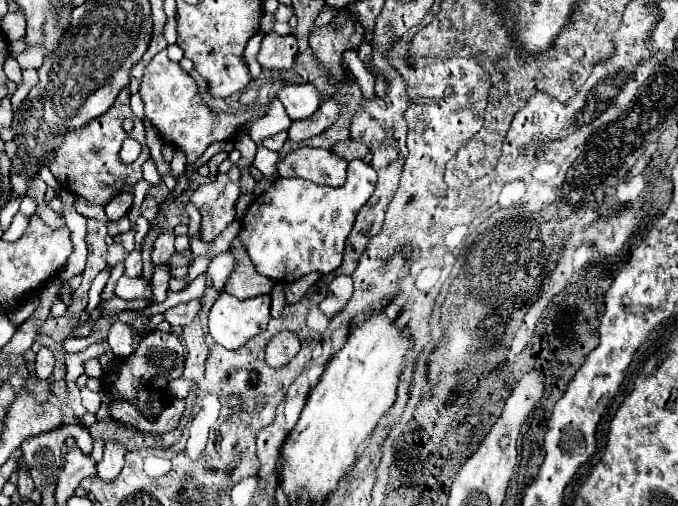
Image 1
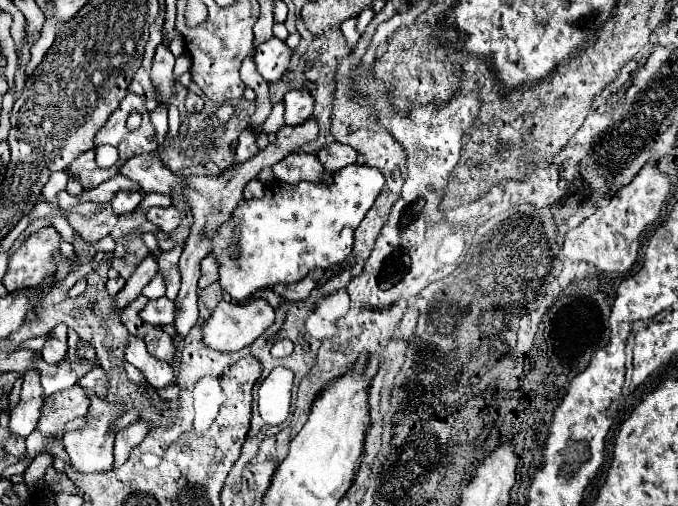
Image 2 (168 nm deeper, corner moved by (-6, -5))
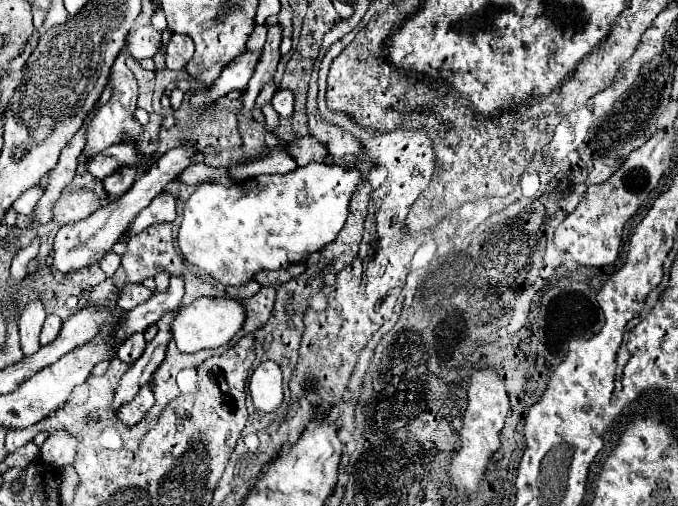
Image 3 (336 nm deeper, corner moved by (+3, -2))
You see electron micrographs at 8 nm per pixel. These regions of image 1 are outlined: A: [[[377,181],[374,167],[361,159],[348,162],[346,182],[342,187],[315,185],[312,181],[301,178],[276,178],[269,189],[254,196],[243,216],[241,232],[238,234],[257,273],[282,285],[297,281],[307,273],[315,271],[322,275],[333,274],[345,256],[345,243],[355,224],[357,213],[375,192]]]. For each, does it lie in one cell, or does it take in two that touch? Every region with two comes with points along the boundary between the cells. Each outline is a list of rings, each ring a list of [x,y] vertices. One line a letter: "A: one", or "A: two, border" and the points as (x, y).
A: one

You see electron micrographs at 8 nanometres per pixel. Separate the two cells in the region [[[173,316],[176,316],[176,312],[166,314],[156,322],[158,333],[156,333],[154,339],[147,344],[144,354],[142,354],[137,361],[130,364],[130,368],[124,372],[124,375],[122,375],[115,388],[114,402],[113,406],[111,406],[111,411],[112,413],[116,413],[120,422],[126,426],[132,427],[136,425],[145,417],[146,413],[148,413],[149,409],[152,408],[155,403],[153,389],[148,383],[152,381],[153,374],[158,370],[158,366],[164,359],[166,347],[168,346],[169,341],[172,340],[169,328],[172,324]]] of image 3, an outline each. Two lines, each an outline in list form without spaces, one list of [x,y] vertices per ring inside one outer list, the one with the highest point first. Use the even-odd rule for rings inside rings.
[[[176,312],[166,314],[156,322],[158,333],[147,344],[144,354],[137,361],[132,362],[130,368],[120,378],[115,388],[114,402],[113,406],[111,406],[112,413],[118,411],[120,404],[131,400],[133,396],[137,395],[140,387],[152,381],[153,374],[158,370],[158,366],[164,359],[166,347],[169,341],[172,340],[169,328],[172,324],[173,316],[176,316]]]
[[[148,384],[140,387],[137,395],[133,396],[131,400],[120,404],[116,412],[117,418],[126,426],[132,427],[143,419],[148,413],[149,409],[155,403],[155,396],[153,389]]]

